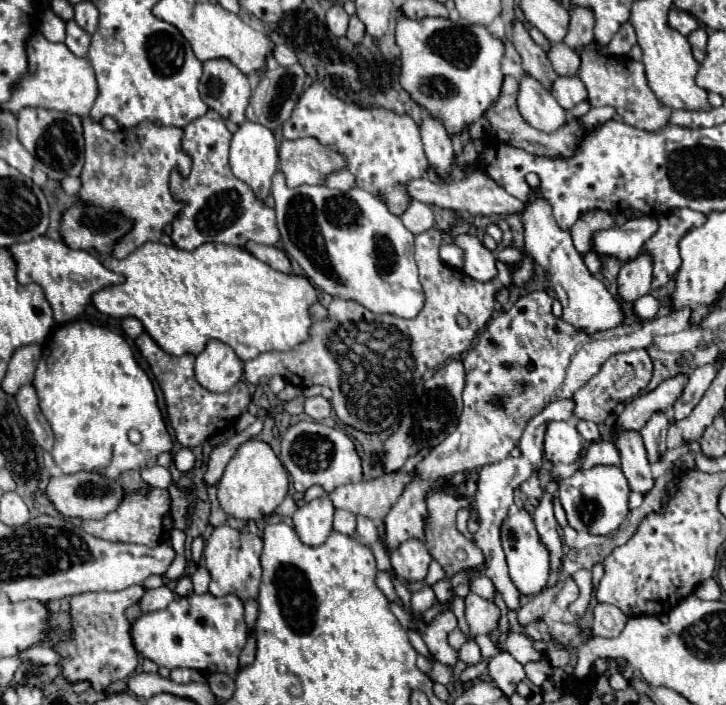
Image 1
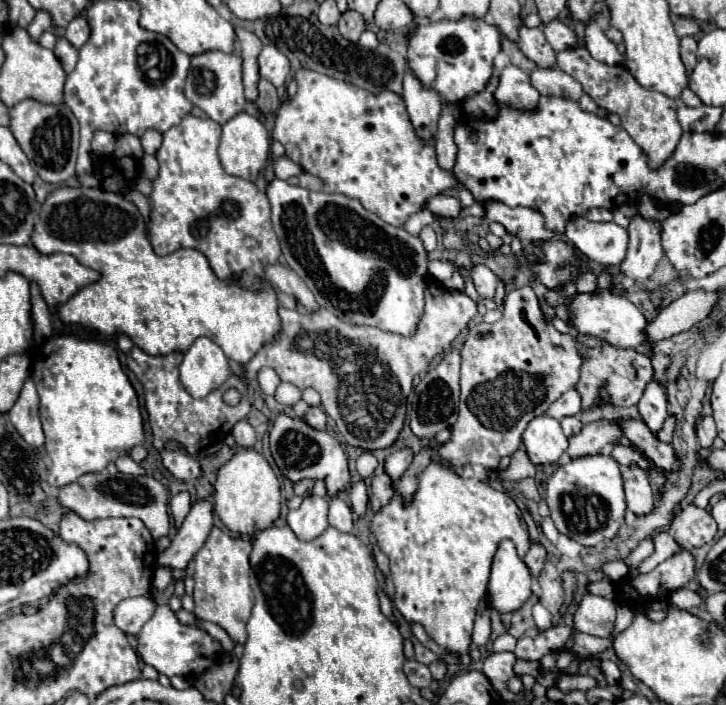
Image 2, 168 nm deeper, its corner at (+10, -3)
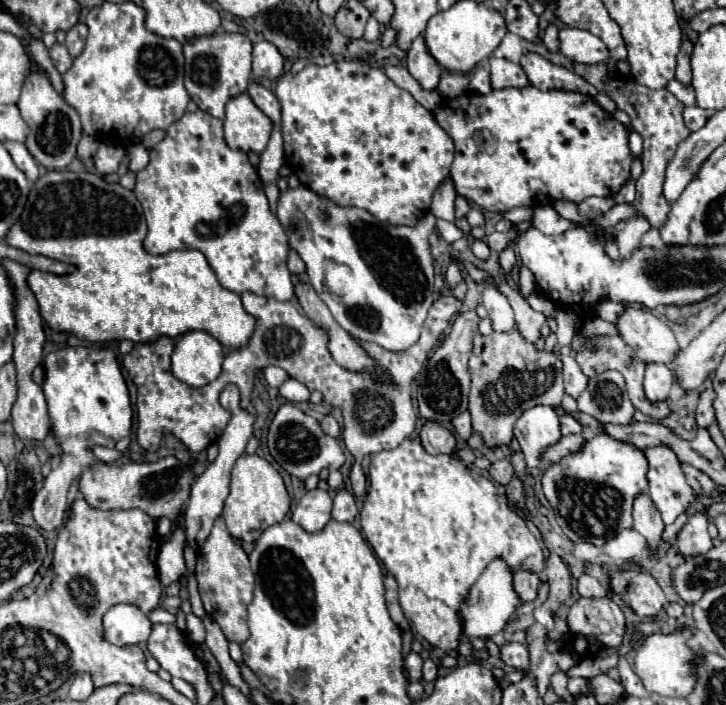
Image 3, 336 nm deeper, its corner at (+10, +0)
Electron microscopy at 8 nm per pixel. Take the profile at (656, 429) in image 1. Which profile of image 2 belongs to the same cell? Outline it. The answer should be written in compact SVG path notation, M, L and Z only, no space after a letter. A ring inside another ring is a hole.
M650 380L650 384L644 390L644 396L638 402L638 410L648 424L648 428L656 434L666 416L668 416L668 398L666 398L666 386L658 380Z

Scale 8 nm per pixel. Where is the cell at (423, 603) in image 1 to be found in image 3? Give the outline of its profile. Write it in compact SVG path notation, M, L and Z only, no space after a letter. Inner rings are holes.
M408 437L396 449L380 451L372 457L370 487L360 513L360 525L378 559L396 577L400 607L414 631L446 653L454 651L462 641L460 605L492 557L504 557L514 571L526 567L540 573L544 567L542 537L532 535L526 521L498 495L496 485L470 471L452 455L428 455L418 437Z

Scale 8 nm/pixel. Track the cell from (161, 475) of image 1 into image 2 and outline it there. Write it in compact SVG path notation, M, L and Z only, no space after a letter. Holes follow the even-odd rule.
M122 456L116 460L116 468L122 472L122 474L132 474L132 476L140 476L144 474L144 470L140 468L138 462L134 462L130 456Z

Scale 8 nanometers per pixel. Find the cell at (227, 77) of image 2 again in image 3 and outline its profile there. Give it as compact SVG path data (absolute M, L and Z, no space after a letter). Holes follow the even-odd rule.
M218 31L210 37L200 37L184 45L186 73L184 85L190 99L206 113L216 119L224 119L224 107L230 99L244 93L250 83L250 65L252 65L252 43L246 35Z

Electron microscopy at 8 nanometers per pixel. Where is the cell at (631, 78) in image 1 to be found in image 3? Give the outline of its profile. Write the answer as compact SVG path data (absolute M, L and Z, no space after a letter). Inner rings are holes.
M572 63L574 73L584 77L590 85L598 89L598 93L608 95L618 109L628 113L630 117L630 129L640 133L644 141L644 151L642 151L642 165L644 173L636 181L636 199L632 203L634 211L638 217L644 217L652 229L662 229L666 215L670 211L670 205L666 203L662 195L662 183L666 179L666 167L670 159L674 157L674 151L678 145L690 135L690 129L682 121L682 109L684 105L666 89L648 89L644 85L638 85L630 75L622 75L618 71L610 73L606 63L594 63L594 65L584 65L584 63Z

